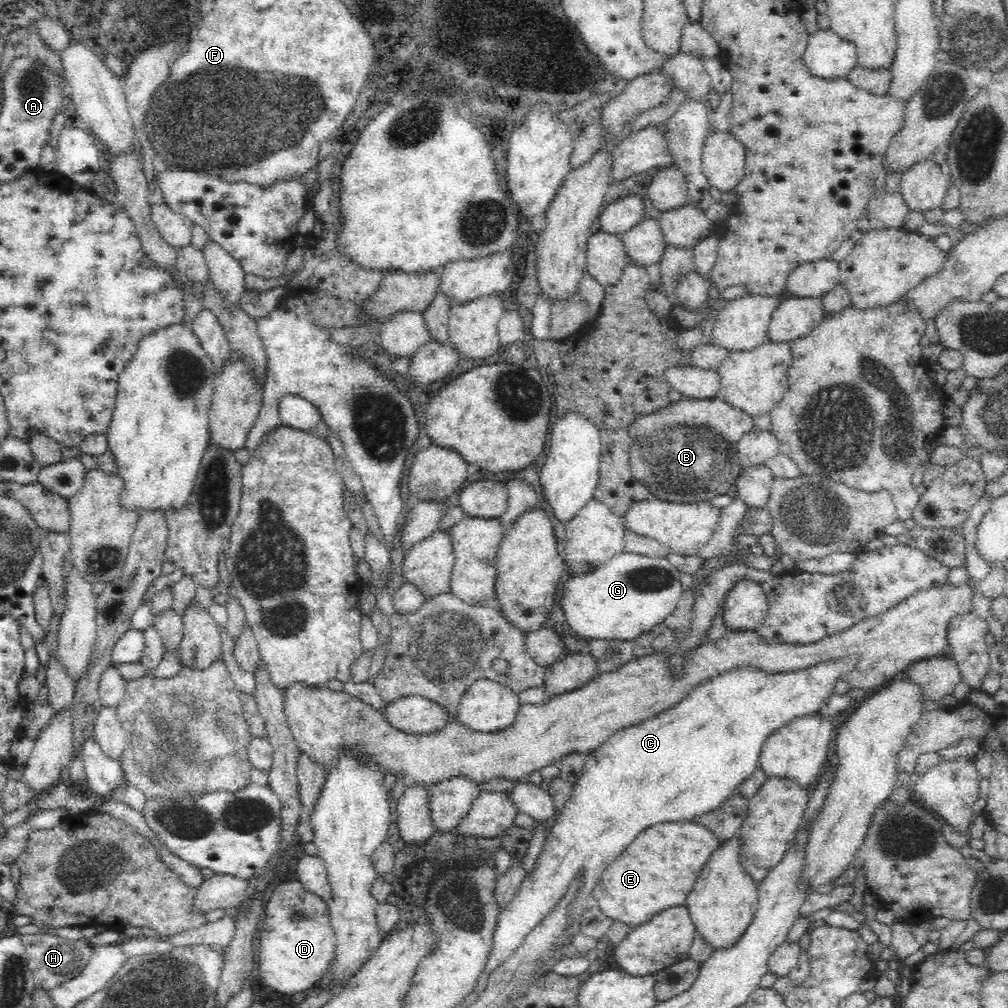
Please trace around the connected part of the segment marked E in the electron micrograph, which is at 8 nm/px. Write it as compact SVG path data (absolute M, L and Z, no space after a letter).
M690 821L650 826L606 868L593 893L594 904L613 922L627 924L632 929L661 910L685 905L700 869L720 845L721 841L710 830Z

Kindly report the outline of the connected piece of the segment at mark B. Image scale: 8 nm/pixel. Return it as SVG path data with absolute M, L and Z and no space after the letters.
M683 398L647 416L638 418L630 426L630 470L635 479L644 483L651 497L679 503L708 501L718 494L732 493L741 472L737 456L737 442L754 430L756 425L750 415L722 400L710 398Z

